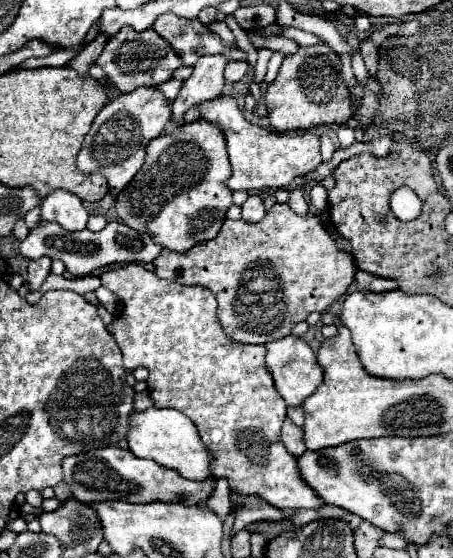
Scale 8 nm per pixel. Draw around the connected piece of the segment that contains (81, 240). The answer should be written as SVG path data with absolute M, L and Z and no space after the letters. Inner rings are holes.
M40 222L40 226L32 230L26 240L22 240L20 250L22 250L22 256L30 260L36 260L42 256L58 258L66 264L66 270L72 276L80 278L80 276L88 276L90 272L110 266L110 264L132 264L132 262L148 264L160 254L162 248L154 244L154 240L148 234L138 234L136 230L130 230L128 226L124 226L122 222L110 222L100 232L90 232L86 228L82 232L66 232L58 224Z

